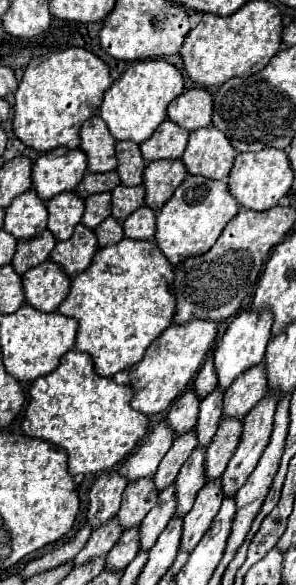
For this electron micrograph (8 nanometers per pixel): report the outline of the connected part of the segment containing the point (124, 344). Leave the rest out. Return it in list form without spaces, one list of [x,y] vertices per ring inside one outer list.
[[[124,238],[120,244],[98,248],[92,264],[76,274],[70,280],[70,292],[66,300],[58,306],[62,316],[78,320],[78,336],[76,350],[92,356],[92,364],[96,374],[114,376],[120,370],[126,370],[140,362],[146,348],[172,324],[176,298],[170,294],[170,286],[174,282],[172,264],[160,254],[154,240],[130,240]]]

